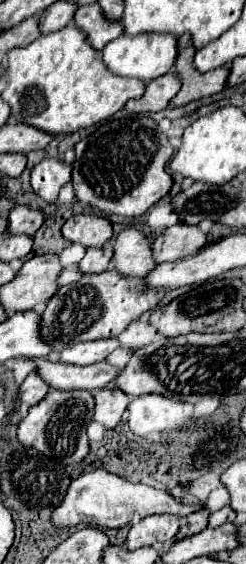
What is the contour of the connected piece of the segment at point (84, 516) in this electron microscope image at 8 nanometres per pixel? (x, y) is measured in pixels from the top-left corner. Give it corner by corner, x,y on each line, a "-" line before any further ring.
95,469
95,471
85,473
71,481
61,505
57,505
51,513
51,523
57,529
63,529
63,527
69,529
79,523
99,525
99,527
107,527
107,529
121,529
121,527
125,527
129,523
137,523
149,515
167,513
167,515
175,515
175,517
187,517
189,513
193,513
197,509
203,509
203,505
201,503
187,505
187,503
175,499
167,489
157,489
157,487
143,485
143,483
131,483
125,477
119,477
105,469

